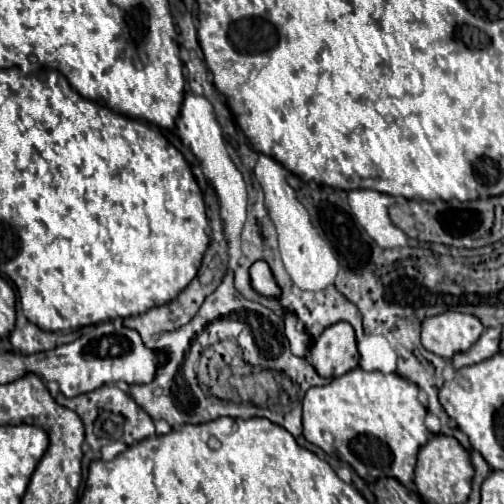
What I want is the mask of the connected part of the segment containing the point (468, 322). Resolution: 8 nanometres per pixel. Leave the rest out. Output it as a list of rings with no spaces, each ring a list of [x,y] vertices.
[[[448,310],[422,322],[422,346],[448,360],[454,352],[468,350],[482,332],[482,322],[472,314]]]

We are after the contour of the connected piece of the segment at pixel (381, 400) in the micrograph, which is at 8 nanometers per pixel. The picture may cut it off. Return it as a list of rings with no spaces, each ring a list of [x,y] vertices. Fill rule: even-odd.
[[[354,368],[334,378],[326,386],[310,388],[302,400],[304,438],[320,446],[326,454],[338,456],[340,460],[348,462],[356,470],[356,474],[370,484],[374,484],[378,478],[396,478],[406,488],[412,488],[418,448],[428,442],[428,428],[424,424],[424,418],[426,408],[418,400],[416,384],[404,380],[398,374],[366,372],[362,368]]]

